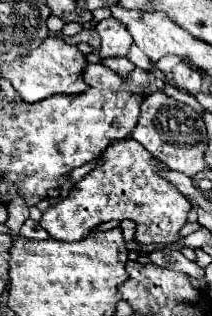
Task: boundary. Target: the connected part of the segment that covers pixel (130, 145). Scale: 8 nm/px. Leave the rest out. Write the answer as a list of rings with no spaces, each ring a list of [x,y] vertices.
[[[117,140],[113,148],[105,148],[99,164],[77,182],[69,196],[49,206],[41,216],[41,226],[55,240],[81,240],[95,226],[109,220],[133,220],[137,224],[137,240],[145,244],[173,244],[179,240],[179,230],[187,222],[191,202],[163,178],[165,164],[149,156],[137,140]]]

